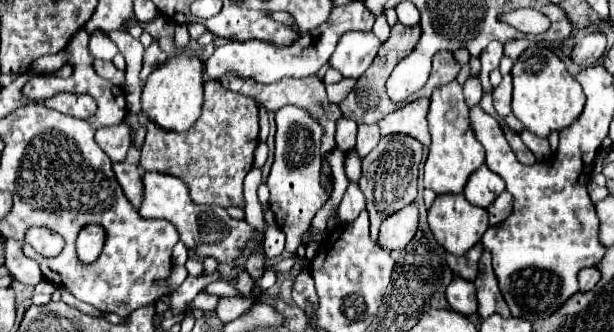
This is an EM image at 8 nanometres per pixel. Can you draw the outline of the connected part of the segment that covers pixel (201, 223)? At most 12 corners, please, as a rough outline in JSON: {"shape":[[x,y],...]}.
{"shape":[[144,172],[142,218],[164,218],[186,248],[234,262],[262,230],[194,204],[176,176]]}

